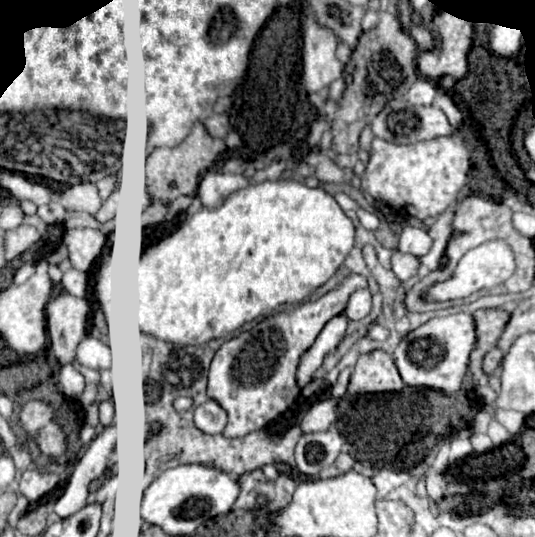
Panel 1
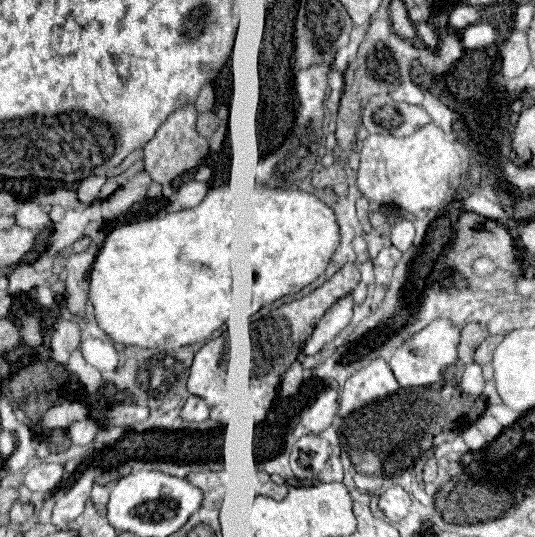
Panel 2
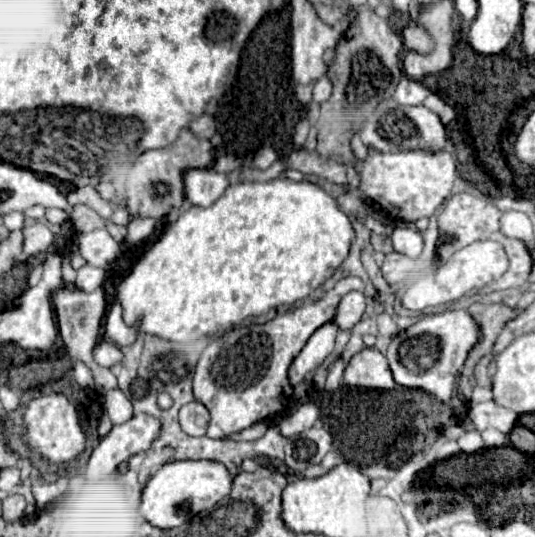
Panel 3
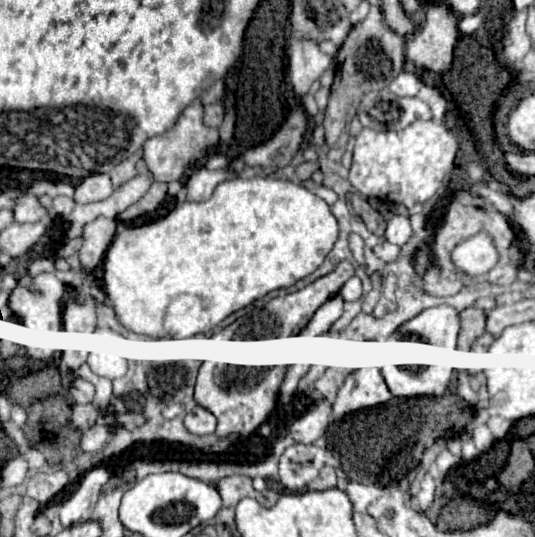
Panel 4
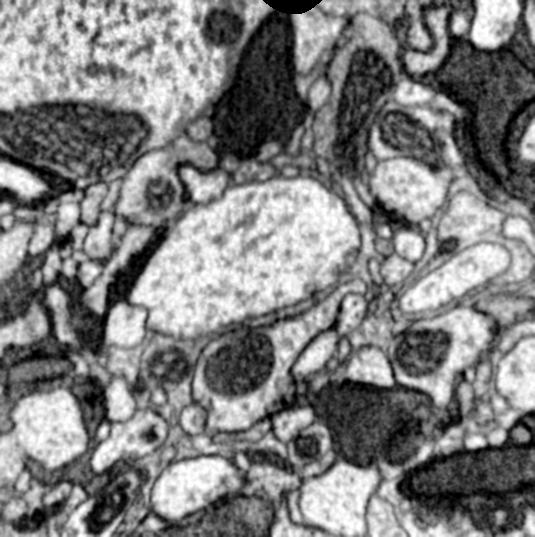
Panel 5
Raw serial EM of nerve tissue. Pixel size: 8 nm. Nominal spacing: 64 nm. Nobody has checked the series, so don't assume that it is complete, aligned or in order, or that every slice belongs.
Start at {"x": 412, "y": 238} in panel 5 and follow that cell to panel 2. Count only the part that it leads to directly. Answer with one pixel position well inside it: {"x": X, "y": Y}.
{"x": 403, "y": 234}

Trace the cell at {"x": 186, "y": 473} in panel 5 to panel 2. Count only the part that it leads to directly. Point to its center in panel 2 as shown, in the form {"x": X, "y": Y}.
{"x": 151, "y": 505}

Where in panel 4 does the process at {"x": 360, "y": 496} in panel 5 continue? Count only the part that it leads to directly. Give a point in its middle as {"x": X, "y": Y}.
{"x": 322, "y": 520}

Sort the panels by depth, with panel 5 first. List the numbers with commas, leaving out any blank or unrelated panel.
5, 3, 1, 4, 2

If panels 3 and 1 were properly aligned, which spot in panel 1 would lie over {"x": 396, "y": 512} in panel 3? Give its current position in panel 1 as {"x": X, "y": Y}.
{"x": 408, "y": 512}

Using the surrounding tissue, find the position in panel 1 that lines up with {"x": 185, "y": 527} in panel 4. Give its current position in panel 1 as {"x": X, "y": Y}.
{"x": 200, "y": 522}

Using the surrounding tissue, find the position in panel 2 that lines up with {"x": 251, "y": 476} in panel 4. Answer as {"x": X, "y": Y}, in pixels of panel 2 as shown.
{"x": 263, "y": 469}

